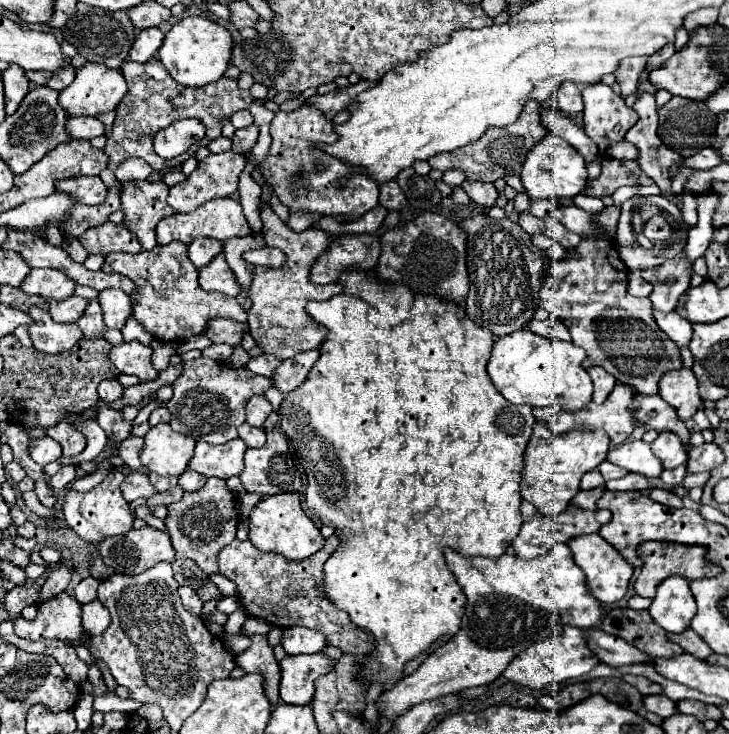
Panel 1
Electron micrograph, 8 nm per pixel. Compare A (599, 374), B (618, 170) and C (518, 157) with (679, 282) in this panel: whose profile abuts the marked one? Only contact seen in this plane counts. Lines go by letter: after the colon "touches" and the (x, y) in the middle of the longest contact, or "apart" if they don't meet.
A: apart
B: apart
C: apart

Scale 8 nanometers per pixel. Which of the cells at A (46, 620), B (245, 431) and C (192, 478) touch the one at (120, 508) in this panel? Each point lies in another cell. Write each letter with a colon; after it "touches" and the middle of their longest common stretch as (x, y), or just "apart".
A: apart
B: apart
C: apart

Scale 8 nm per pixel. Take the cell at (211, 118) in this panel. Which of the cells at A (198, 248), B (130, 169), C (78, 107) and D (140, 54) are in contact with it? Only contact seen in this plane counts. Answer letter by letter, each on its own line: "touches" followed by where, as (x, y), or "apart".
A: apart
B: touches (135, 157)
C: touches (126, 87)
D: touches (141, 62)

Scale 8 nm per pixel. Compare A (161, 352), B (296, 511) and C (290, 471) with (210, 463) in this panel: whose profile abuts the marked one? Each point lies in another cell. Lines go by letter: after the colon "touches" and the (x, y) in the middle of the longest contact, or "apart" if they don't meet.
A: apart
B: apart
C: touches (243, 461)

